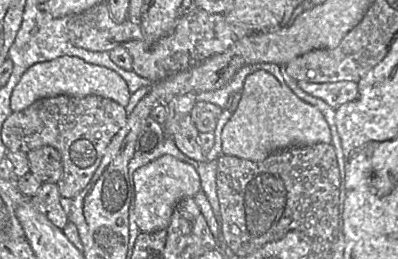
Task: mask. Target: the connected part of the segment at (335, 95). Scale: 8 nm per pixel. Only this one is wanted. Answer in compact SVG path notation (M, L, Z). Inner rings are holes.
M297 81L297 86L309 95L322 99L335 110L339 106L357 99L359 93L358 84L354 81L331 83Z

